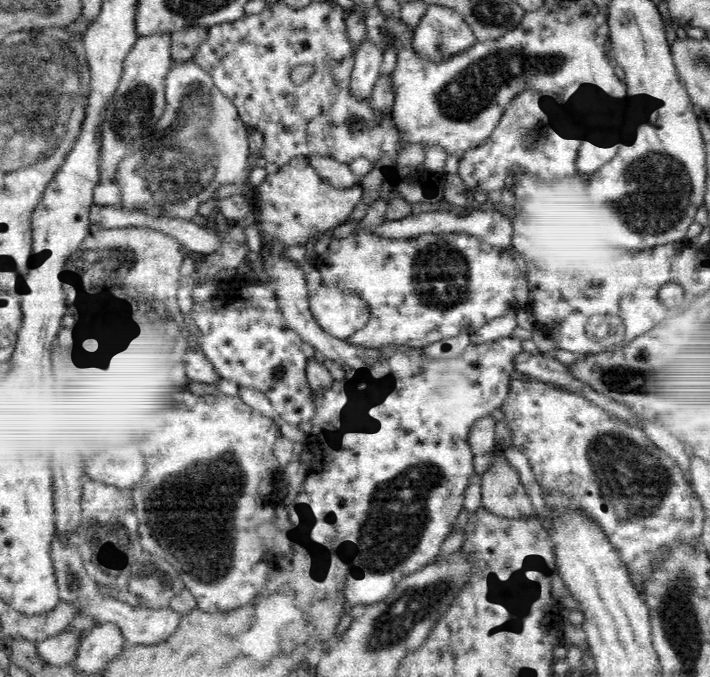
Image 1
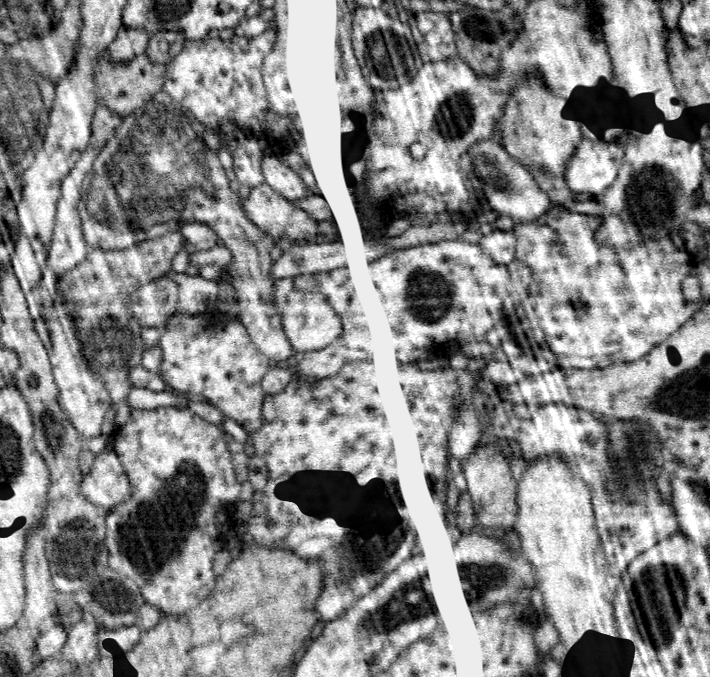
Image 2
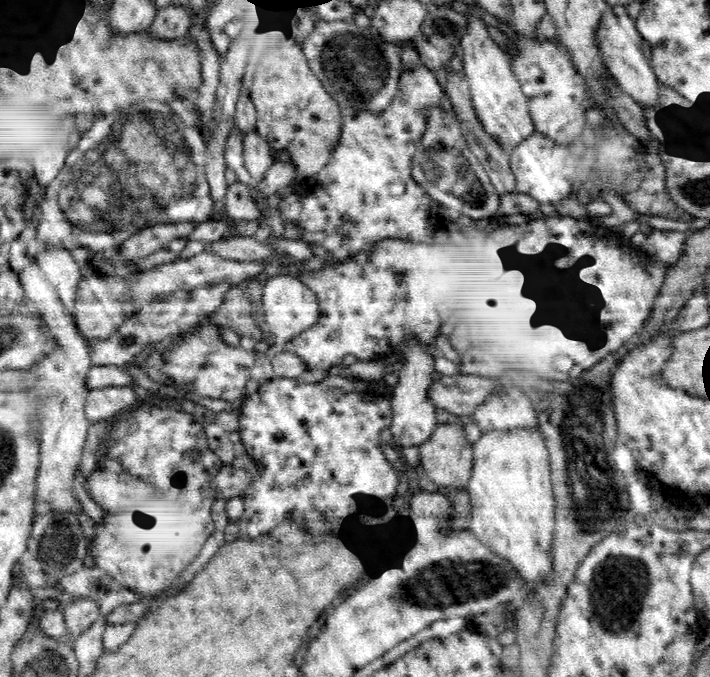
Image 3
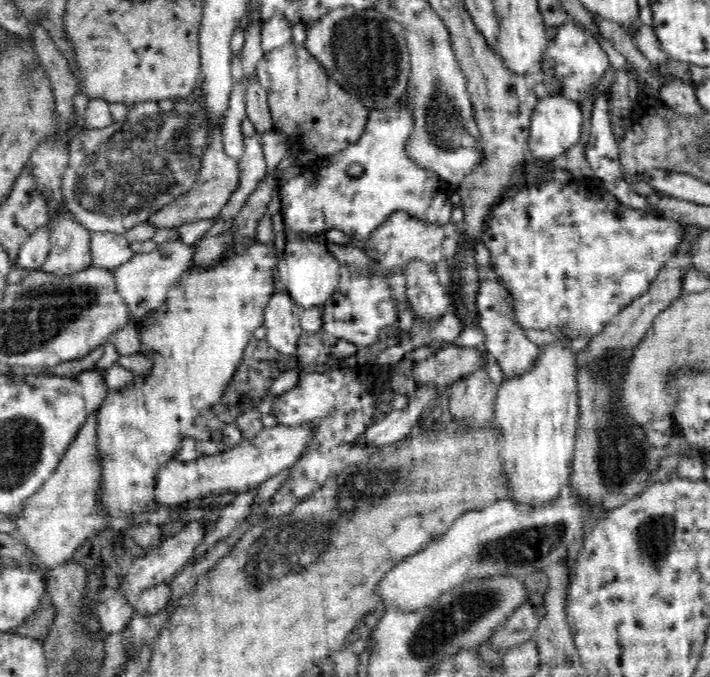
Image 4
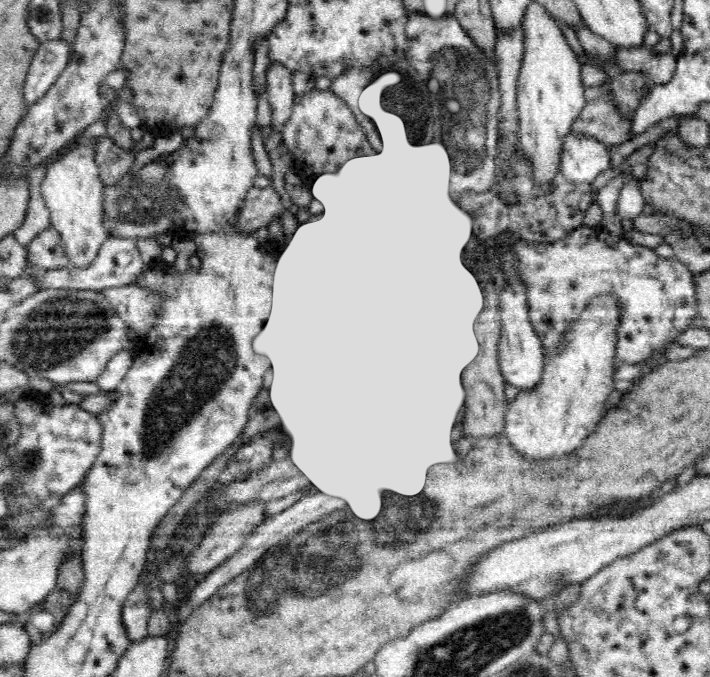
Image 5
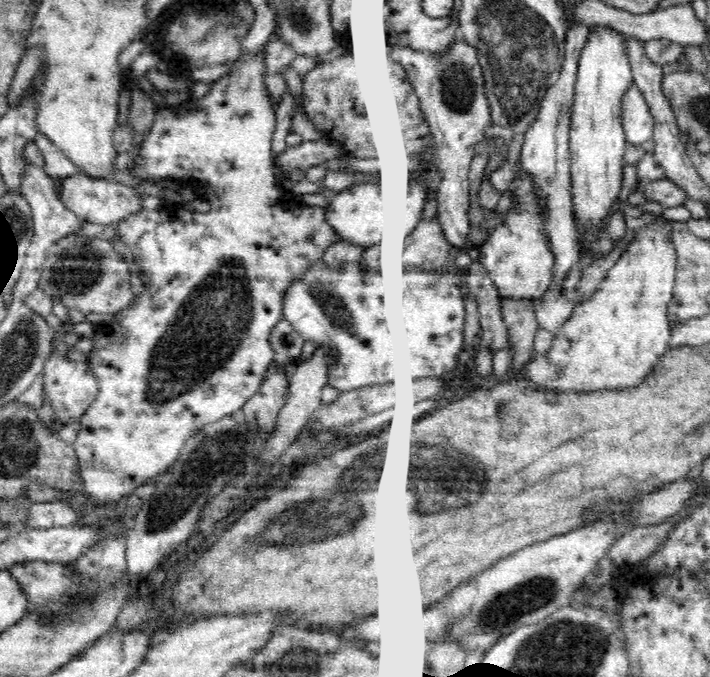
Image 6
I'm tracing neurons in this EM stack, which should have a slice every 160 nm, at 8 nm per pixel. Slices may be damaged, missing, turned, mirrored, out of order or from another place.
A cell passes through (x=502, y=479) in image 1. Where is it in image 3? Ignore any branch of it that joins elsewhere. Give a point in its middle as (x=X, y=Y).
(x=447, y=461)

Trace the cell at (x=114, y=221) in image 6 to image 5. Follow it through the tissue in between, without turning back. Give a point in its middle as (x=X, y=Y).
(x=47, y=251)

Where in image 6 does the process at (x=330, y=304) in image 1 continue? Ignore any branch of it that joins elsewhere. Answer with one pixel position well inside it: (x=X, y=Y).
(x=367, y=213)

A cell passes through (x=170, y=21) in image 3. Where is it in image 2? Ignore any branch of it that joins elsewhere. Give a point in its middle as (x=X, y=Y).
(x=161, y=47)

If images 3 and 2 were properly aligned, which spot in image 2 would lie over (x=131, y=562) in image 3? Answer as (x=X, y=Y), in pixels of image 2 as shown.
(x=147, y=570)

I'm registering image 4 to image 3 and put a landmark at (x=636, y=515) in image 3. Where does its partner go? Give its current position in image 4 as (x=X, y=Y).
(x=662, y=471)

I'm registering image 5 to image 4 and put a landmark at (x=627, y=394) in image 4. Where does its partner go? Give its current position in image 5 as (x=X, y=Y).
(x=635, y=437)

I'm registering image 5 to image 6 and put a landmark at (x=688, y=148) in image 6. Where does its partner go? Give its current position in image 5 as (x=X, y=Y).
(x=642, y=177)

